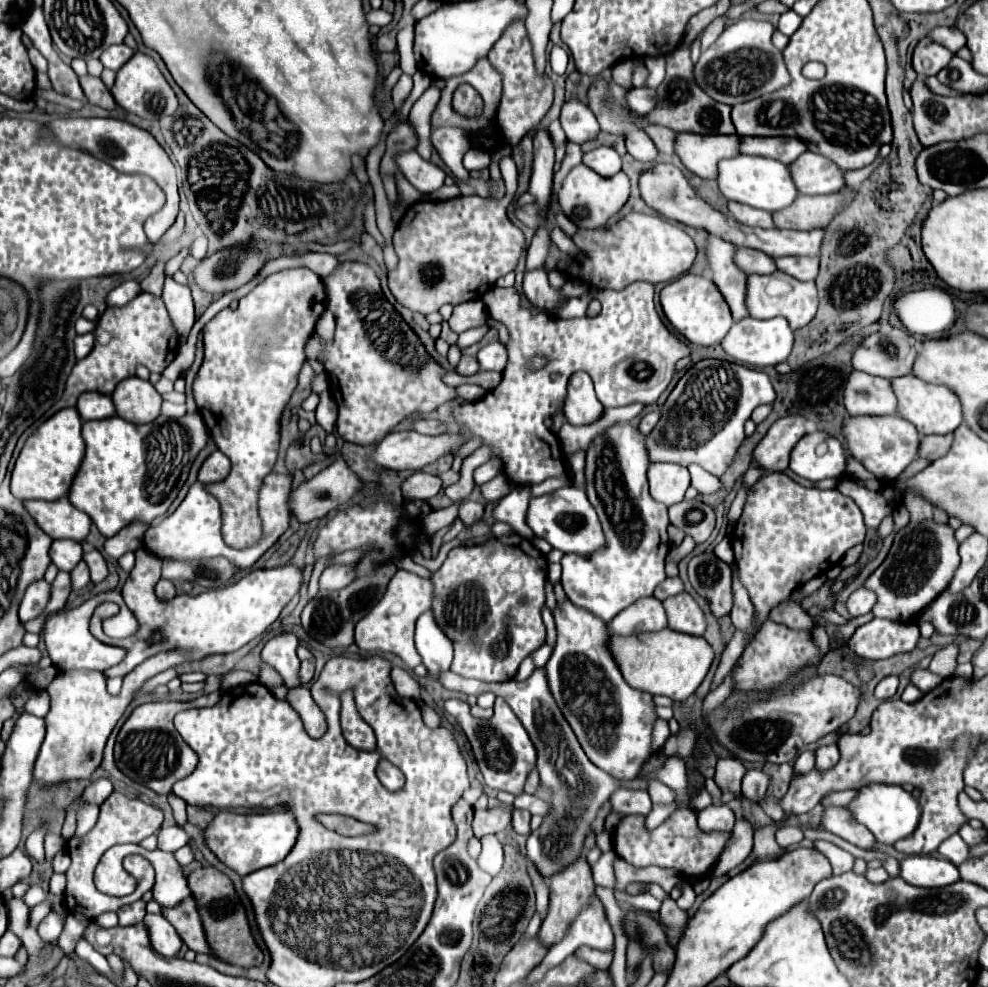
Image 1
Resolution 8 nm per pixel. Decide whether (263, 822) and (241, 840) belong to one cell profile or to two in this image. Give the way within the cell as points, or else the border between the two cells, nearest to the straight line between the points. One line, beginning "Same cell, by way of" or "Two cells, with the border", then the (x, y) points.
Same cell, by way of (252, 833)

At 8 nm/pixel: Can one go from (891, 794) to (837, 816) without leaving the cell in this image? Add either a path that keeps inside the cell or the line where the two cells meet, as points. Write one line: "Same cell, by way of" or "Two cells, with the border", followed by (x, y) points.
Two cells, with the border (846, 806), (857, 820), (857, 823), (865, 825), (875, 836), (877, 843)

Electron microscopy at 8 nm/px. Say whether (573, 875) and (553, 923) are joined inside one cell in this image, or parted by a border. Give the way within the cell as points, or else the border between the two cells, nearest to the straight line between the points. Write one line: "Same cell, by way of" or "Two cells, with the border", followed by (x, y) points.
Same cell, by way of (555, 911)

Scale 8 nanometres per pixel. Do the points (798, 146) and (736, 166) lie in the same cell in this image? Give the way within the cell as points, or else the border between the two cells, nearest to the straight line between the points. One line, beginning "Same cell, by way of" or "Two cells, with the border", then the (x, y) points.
Two cells, with the border (740, 154), (768, 157), (771, 159), (776, 159), (777, 161), (781, 161), (781, 163), (784, 163), (785, 165), (789, 166)

